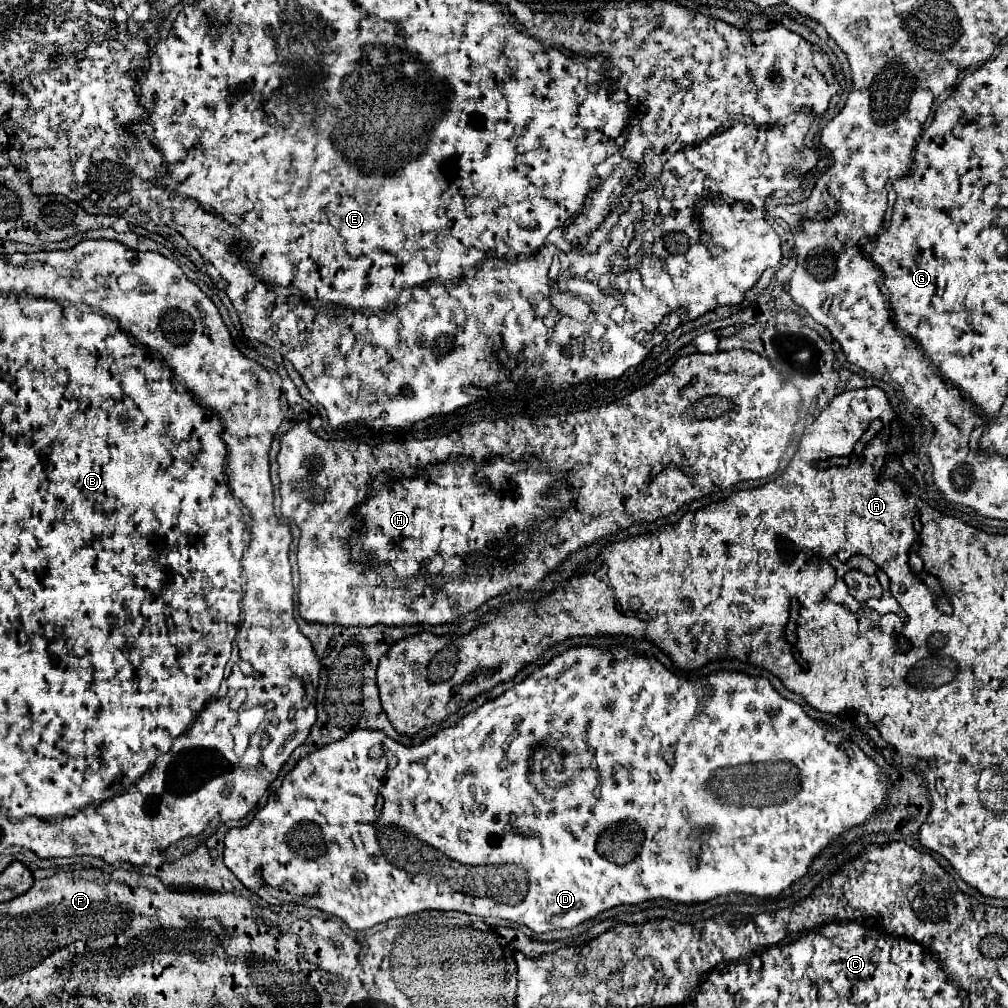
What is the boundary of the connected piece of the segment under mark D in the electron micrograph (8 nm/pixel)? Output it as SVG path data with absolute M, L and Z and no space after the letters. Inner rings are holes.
M624 645L570 647L500 697L486 701L474 713L464 715L458 725L442 727L438 733L426 737L420 743L420 753L406 753L414 747L418 745L402 745L384 731L356 729L348 737L324 745L300 759L298 765L286 773L282 787L270 795L262 813L258 811L250 825L226 833L226 867L246 889L262 897L268 905L296 903L314 907L344 919L354 931L364 931L376 923L418 911L436 910L508 919L524 923L534 933L548 933L556 929L574 929L618 905L638 905L652 899L668 899L674 905L696 905L730 893L776 897L786 887L800 881L808 873L812 861L834 839L864 825L874 815L888 813L886 797L896 787L896 781L850 741L842 729L808 717L800 703L784 699L766 677L728 669L714 671L708 677L682 677L668 671L656 657L635 653ZM704 685L710 685L714 693L706 695ZM816 727L824 729L824 733L816 733ZM314 827L322 835L324 853L314 853ZM420 841L436 847L444 857L420 853Z

